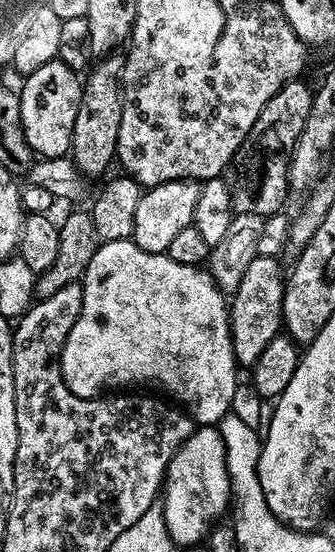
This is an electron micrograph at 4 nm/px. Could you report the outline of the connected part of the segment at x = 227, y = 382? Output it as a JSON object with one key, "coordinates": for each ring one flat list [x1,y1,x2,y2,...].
{"coordinates":[[133,239,117,240,107,244,99,243,96,254,92,254,92,262,88,262,86,273,81,278,82,309,80,318,76,318,76,326,68,334,68,338,62,347,62,381,72,390,72,394,94,398,99,395,101,388,106,388,115,380,118,384,155,384,167,392,167,397,173,398,179,405,185,406,195,425,218,426,224,417,231,415,233,395,240,385,240,369,234,361,232,350,232,338,230,337,230,309,227,297,214,285,214,279,209,271,201,267,180,266,180,262,172,262,172,258,157,252,145,252,136,246]]}

